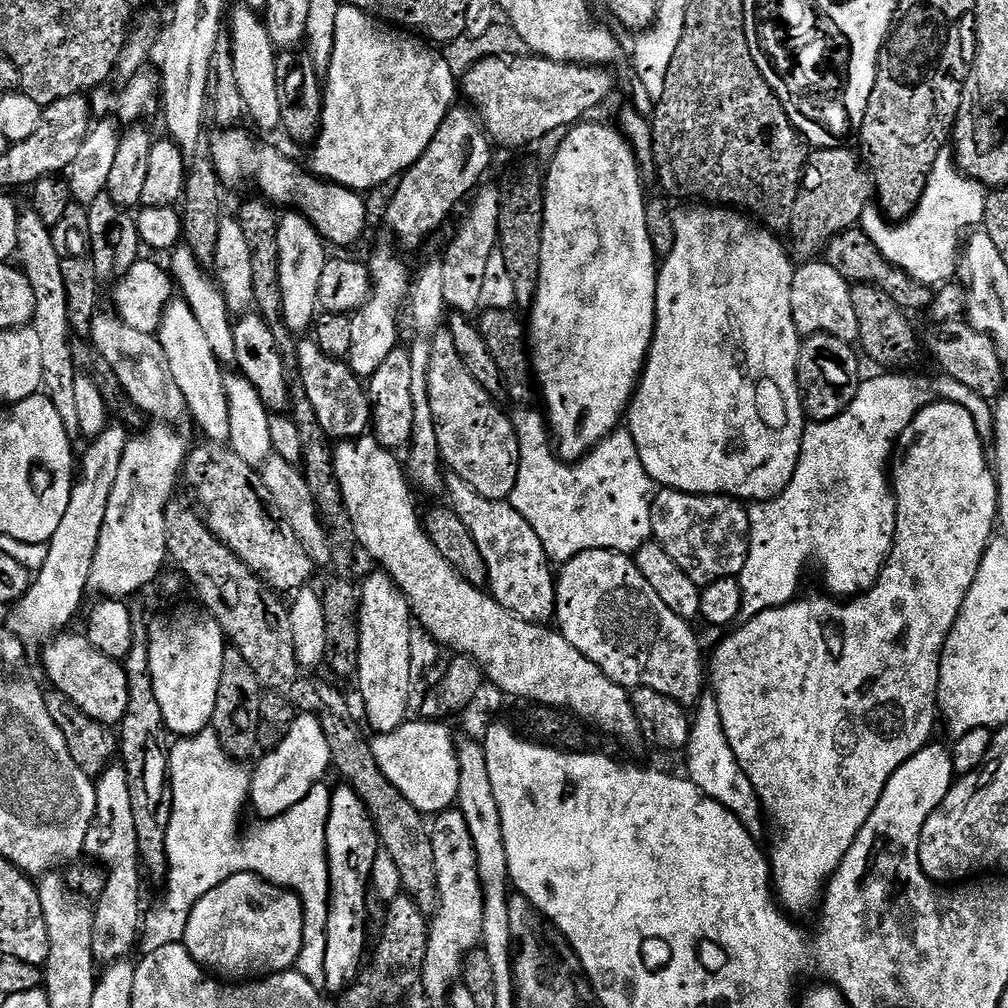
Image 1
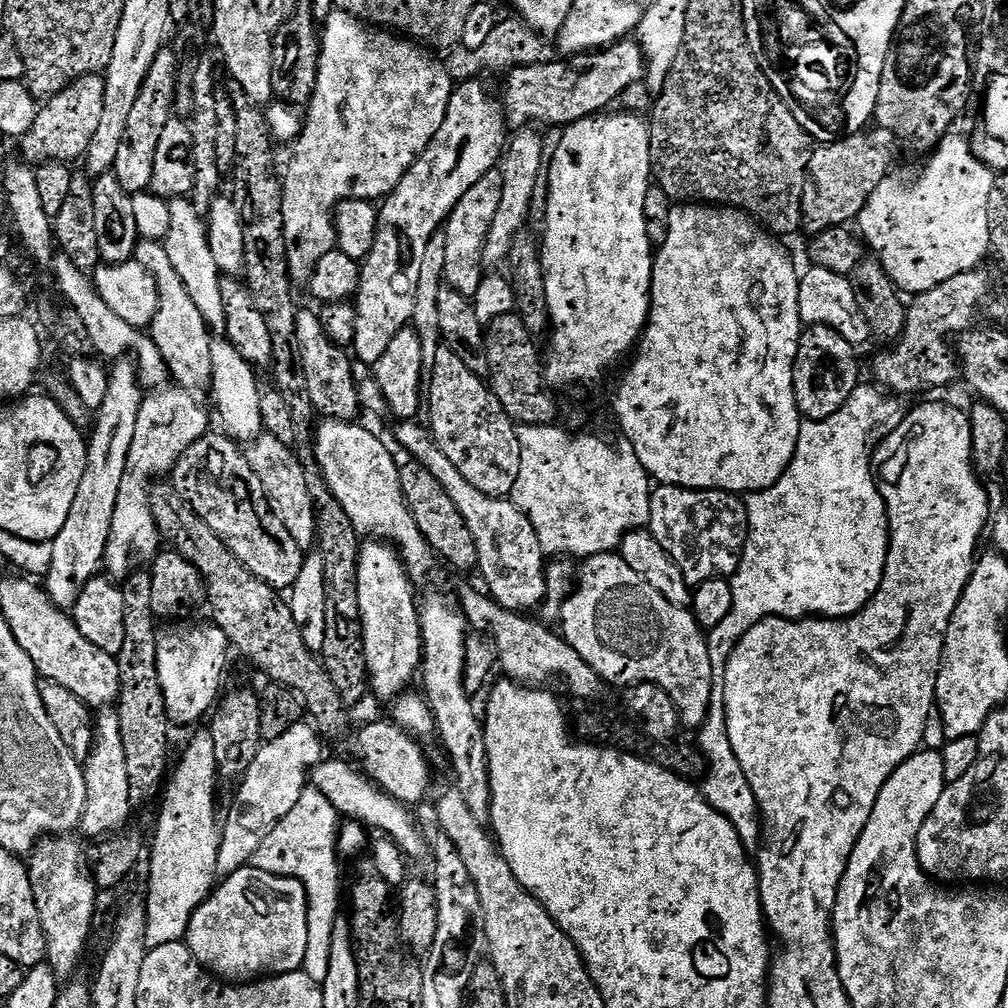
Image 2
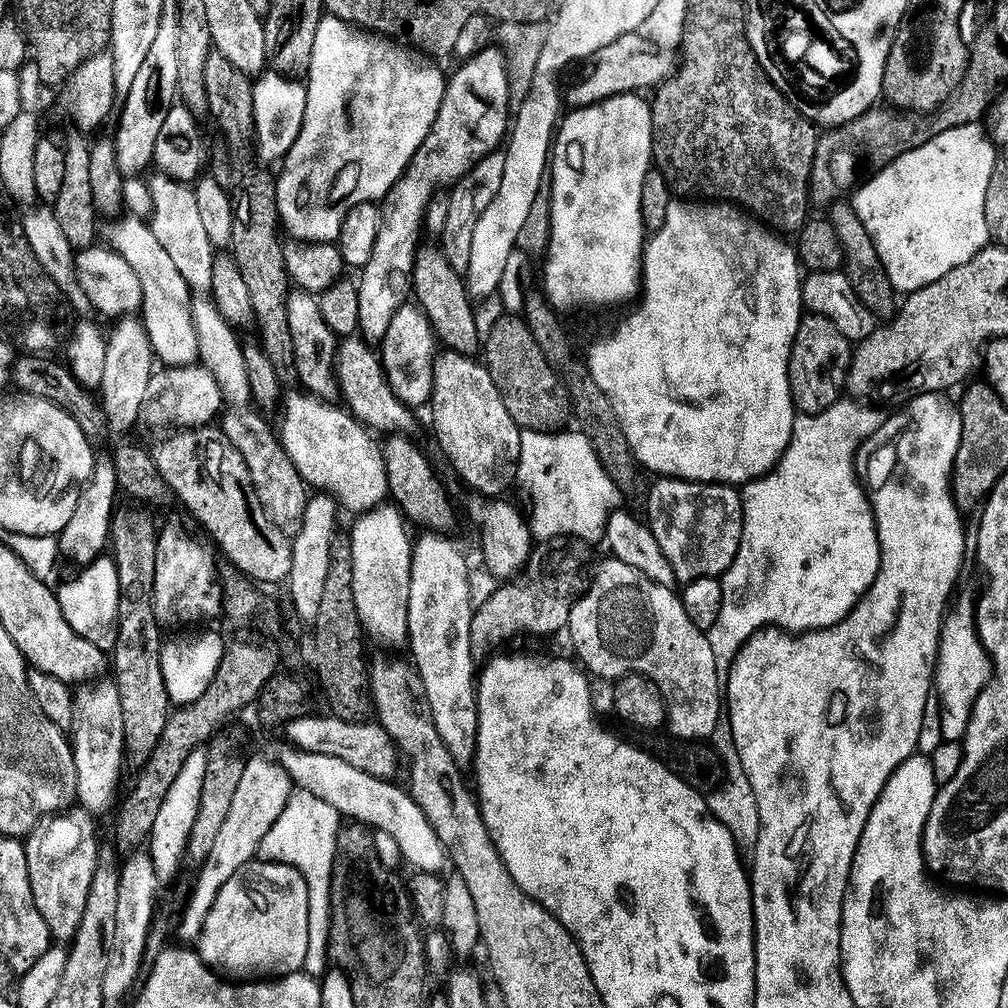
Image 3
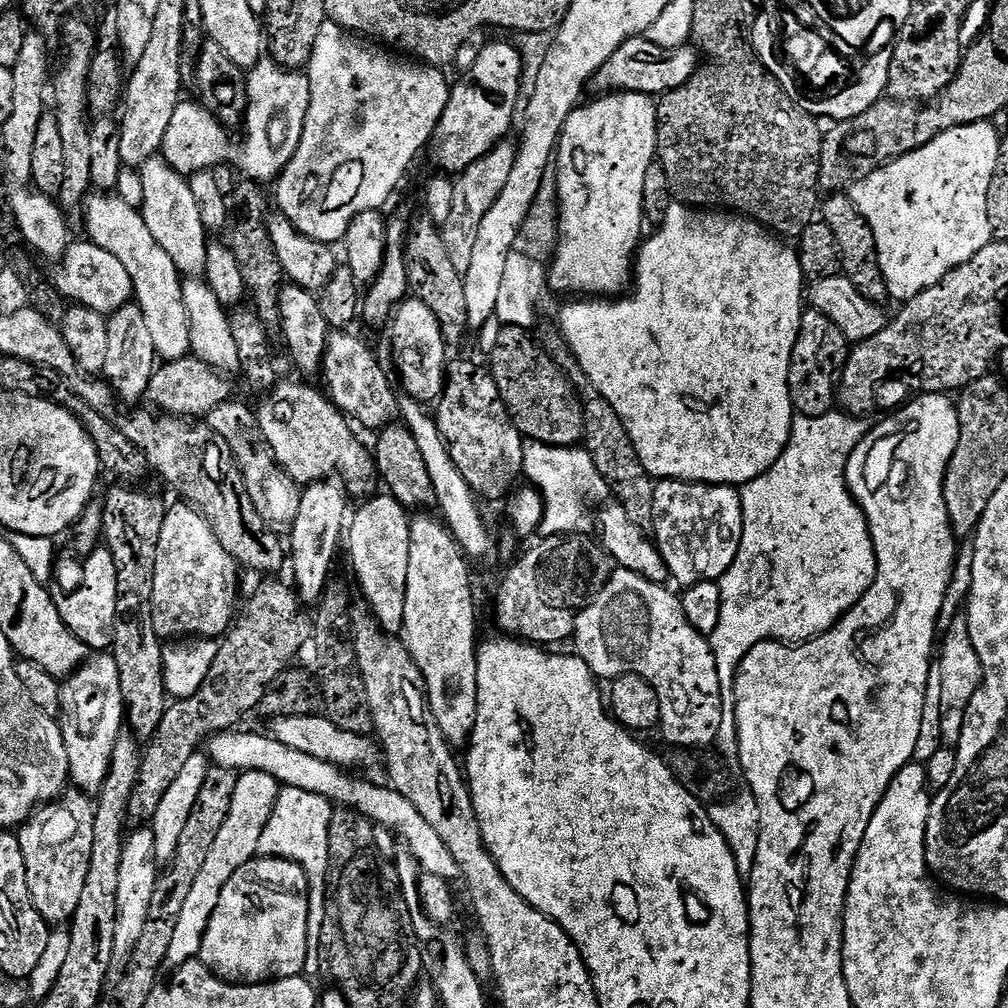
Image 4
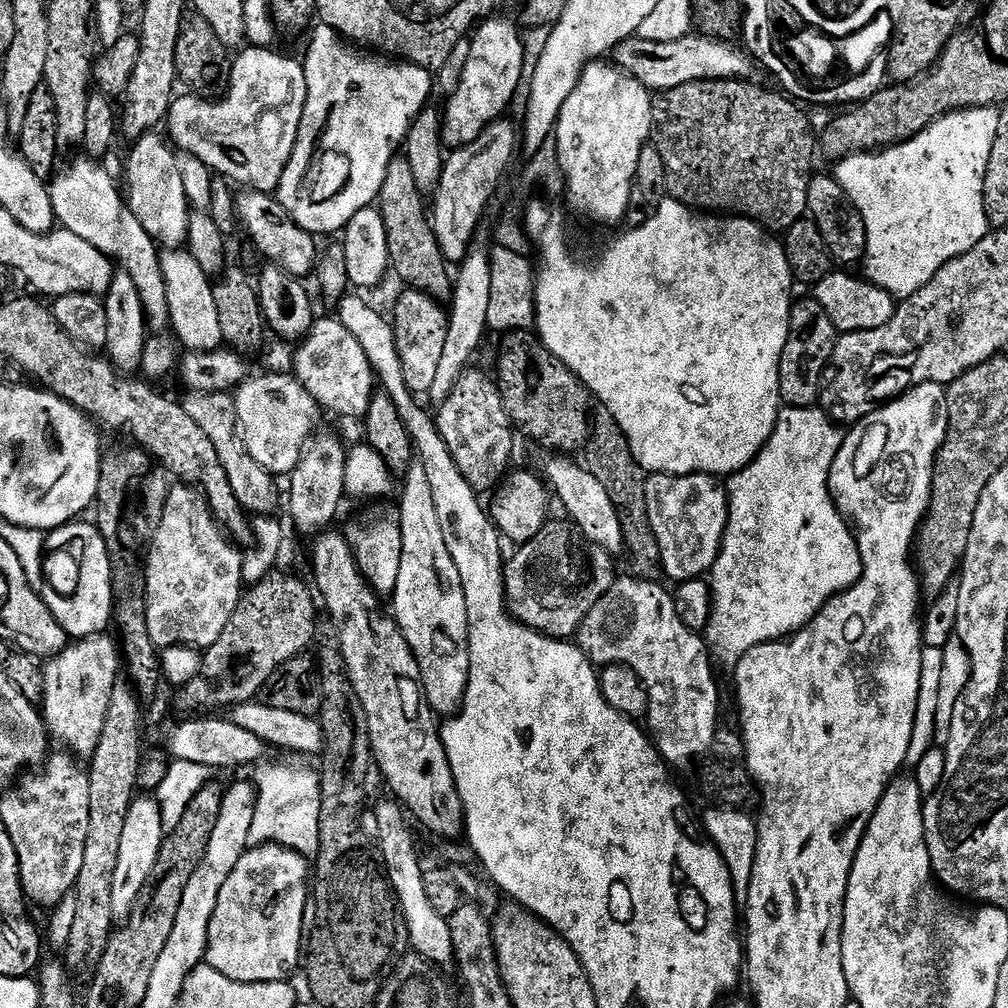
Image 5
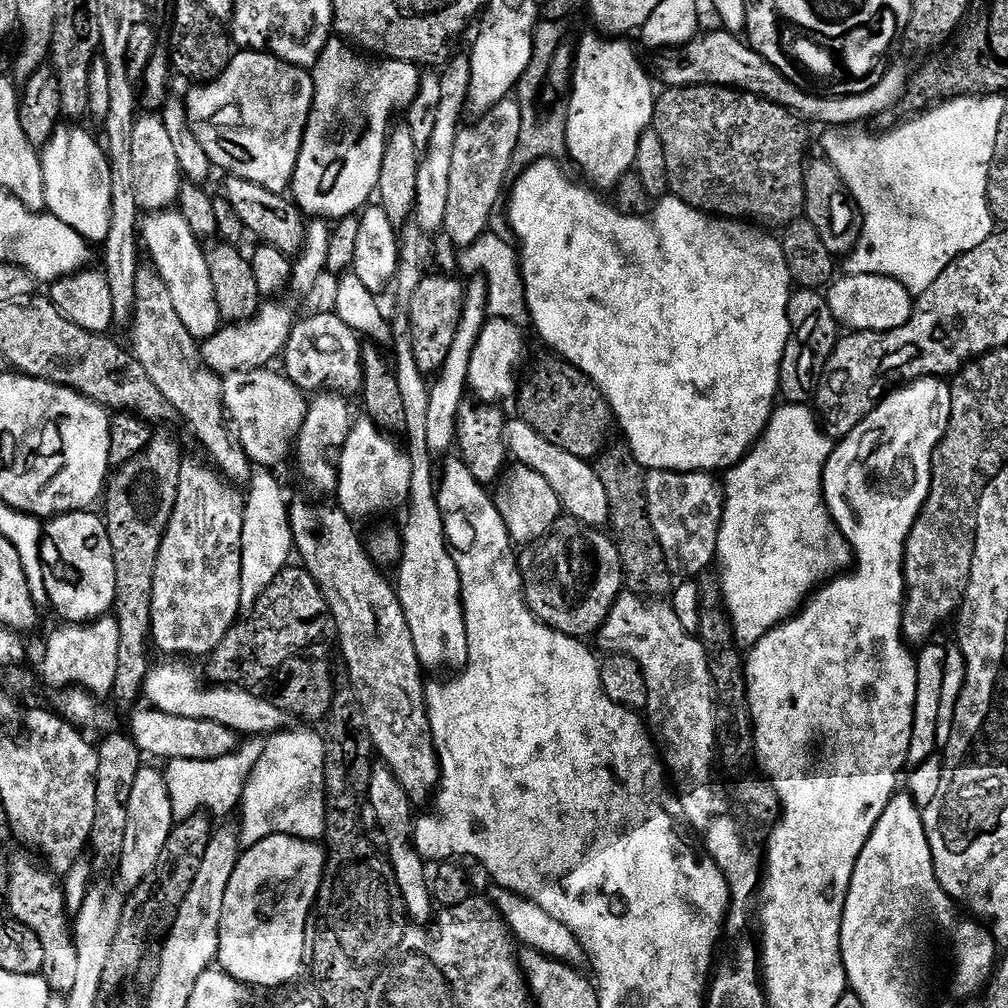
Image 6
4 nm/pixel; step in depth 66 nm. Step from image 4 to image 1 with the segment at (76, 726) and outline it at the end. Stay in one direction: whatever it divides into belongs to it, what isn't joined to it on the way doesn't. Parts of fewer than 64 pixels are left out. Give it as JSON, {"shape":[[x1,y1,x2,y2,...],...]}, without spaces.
{"shape":[[113,762,95,781,96,817,86,834,85,853,90,857,97,856,99,863,107,869,106,890,102,890,102,898,94,904,94,954,101,965,107,966,116,960,131,957,138,944,142,932,142,908,140,912,140,876,142,877,142,861,138,846,138,830,134,830,134,809,130,806,130,786,126,778,123,763]]}

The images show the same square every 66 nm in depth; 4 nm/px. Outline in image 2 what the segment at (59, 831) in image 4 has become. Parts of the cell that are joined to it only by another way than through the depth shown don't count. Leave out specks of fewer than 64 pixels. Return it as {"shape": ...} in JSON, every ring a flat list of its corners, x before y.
{"shape":[[72,834,46,836,32,849,27,861,38,918,46,934,46,962,60,982,71,981,79,973,76,971,88,952,88,939,96,920,98,889,92,879,89,861,84,861,84,848,76,838]]}

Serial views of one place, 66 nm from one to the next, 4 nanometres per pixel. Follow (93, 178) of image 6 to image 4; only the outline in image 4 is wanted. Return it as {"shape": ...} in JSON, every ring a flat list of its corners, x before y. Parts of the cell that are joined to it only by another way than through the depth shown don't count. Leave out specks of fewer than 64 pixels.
{"shape":[[92,194,84,201,82,217,84,216,84,224,88,227,87,239,91,243,102,246,102,250,110,250,110,254,114,254,114,258,118,258,118,262,122,262,122,266,126,266,126,272,130,274,132,282,135,303,139,304,142,314,146,314,146,326,154,338,157,357,164,362,182,360,192,350,186,302,182,298,184,289,182,273,174,266,174,258,170,258,170,254,166,254,166,250,162,250,162,246,158,246,158,242,154,242,154,234,150,234,150,230,146,230,146,222,139,211,135,207,131,208,122,197,112,195,116,194]]}

